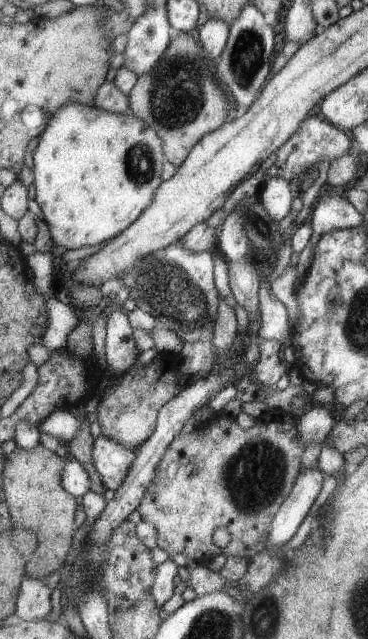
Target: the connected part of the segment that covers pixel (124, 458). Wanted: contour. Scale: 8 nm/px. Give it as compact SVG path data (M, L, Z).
M100 434L92 442L91 456L103 488L115 491L127 476L136 458L136 449L129 450L116 440Z

